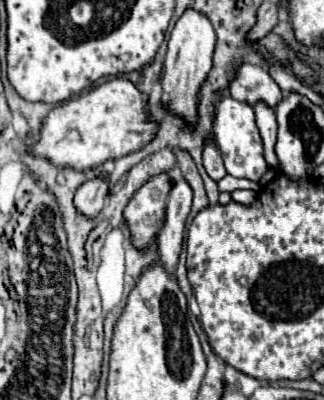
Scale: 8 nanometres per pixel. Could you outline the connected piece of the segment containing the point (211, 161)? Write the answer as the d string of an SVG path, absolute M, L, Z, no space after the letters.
M212 139L204 147L204 169L214 181L220 181L226 175L226 169L222 165L222 157L216 151L216 145L212 143Z

